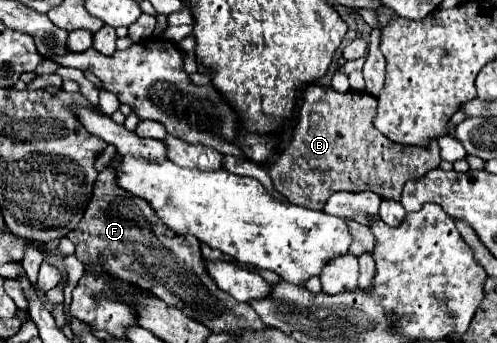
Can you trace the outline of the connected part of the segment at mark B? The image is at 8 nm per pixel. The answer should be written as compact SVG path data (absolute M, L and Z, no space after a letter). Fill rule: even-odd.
M311 84L303 92L303 104L299 108L297 126L293 130L291 142L285 148L283 156L279 156L269 166L269 176L273 180L273 186L279 194L283 194L293 204L323 210L325 202L335 192L375 192L381 200L399 200L403 184L407 180L415 180L425 176L429 170L439 168L441 156L439 156L439 144L431 142L427 148L407 148L401 144L395 144L387 140L377 128L373 128L371 118L375 116L377 100L369 92L357 92L349 90L345 94L335 92L333 88L323 88L317 84Z

